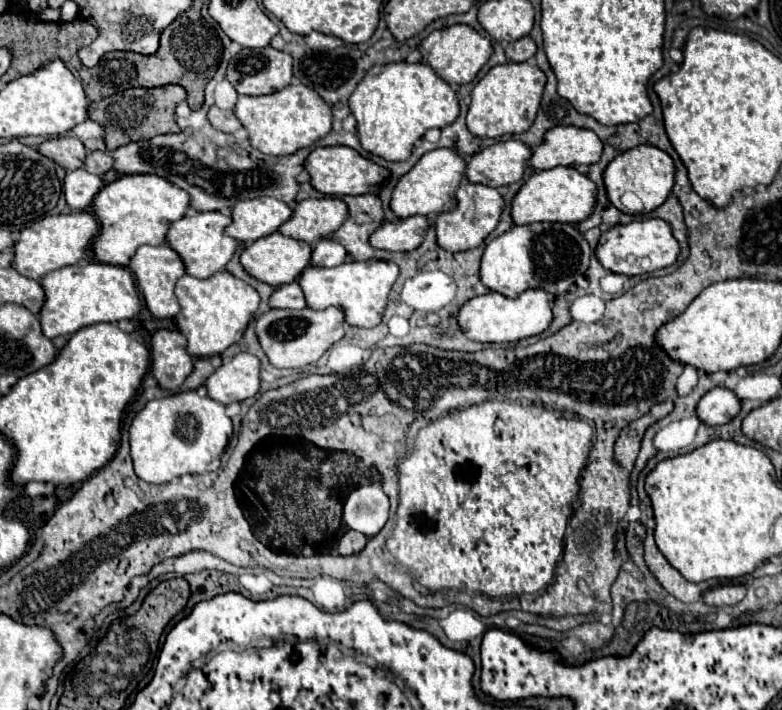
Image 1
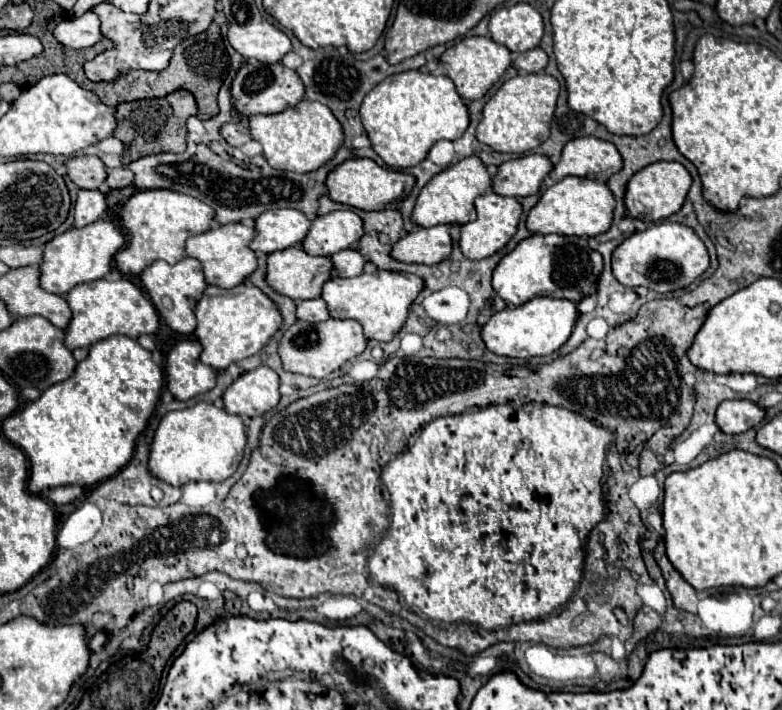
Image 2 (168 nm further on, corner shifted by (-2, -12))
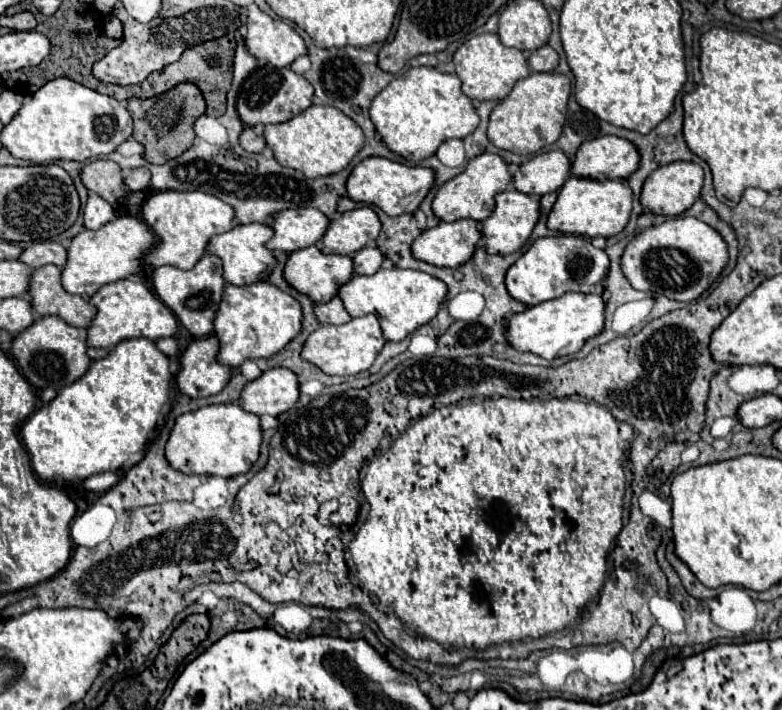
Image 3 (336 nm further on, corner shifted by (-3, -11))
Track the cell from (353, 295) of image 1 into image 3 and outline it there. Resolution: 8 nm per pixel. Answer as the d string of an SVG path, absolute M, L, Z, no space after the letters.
M378 269L374 275L354 275L350 281L342 283L338 287L338 297L344 303L344 309L350 313L350 317L360 317L360 315L376 315L380 319L382 335L386 341L402 341L406 335L416 331L420 325L428 323L436 313L446 297L448 289L446 285L422 271L414 269Z

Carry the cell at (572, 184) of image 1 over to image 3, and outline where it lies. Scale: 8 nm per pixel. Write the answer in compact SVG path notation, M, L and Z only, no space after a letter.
M570 175L558 191L558 199L548 213L546 227L560 233L584 235L584 237L612 237L618 235L630 217L632 211L632 191L626 181L596 181Z

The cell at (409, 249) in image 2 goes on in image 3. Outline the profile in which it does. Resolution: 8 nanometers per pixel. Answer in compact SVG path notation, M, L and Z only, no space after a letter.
M458 219L454 223L440 221L414 239L412 255L436 267L458 267L472 255L480 237L478 223L472 219Z

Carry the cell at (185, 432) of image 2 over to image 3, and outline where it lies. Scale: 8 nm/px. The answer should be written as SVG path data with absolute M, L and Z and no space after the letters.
M238 403L206 405L184 413L174 421L166 443L168 463L184 475L220 475L234 477L246 473L258 459L262 443L260 419L244 411Z

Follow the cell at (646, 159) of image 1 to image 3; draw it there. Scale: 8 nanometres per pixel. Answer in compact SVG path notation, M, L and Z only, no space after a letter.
M674 161L674 163L662 165L644 181L642 193L640 193L640 203L642 203L642 207L650 209L654 215L680 215L686 209L690 209L692 203L698 199L702 181L704 181L704 171L696 163Z

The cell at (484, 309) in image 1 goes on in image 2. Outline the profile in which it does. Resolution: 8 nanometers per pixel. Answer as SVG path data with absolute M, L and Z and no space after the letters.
M533 298L523 306L509 306L501 312L495 312L483 326L483 342L491 352L499 356L513 356L513 358L549 356L569 340L577 320L579 312L575 302L557 298Z

